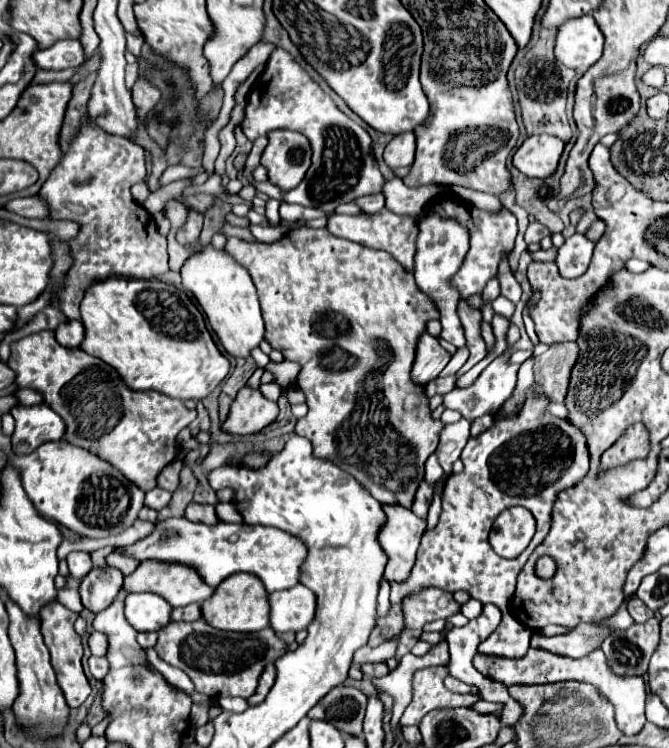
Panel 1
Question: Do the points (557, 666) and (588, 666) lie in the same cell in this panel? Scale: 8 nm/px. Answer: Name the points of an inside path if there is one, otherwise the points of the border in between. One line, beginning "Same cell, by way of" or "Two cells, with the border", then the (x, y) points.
Same cell, by way of (572, 666)

